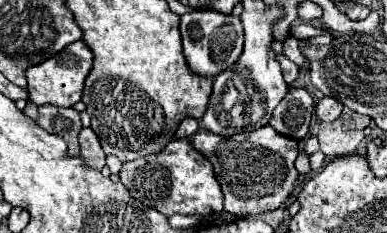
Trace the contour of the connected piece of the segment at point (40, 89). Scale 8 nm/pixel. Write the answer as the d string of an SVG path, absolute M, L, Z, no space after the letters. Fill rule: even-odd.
M79 39L65 47L63 53L57 53L55 57L47 59L45 63L31 67L27 71L27 81L29 81L29 99L35 105L57 105L57 107L73 107L77 101L81 101L83 95L83 85L93 67L93 53L91 49Z

